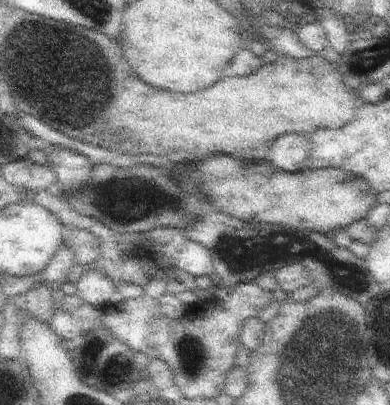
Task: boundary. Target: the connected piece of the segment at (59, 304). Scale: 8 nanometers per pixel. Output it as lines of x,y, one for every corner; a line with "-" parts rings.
61,289
51,292
54,319
51,328
60,339
78,341
100,321
100,312
78,295
68,296

